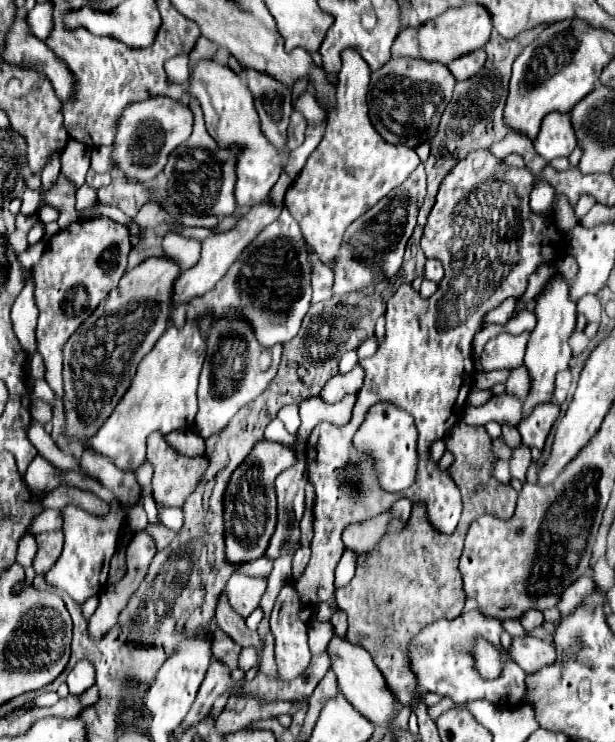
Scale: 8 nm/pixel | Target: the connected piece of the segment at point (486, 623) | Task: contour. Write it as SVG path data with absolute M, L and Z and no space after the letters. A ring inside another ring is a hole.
M477 610L463 612L461 616L457 616L453 620L437 620L433 624L429 624L417 636L417 640L411 642L411 646L409 646L411 668L417 676L419 686L427 692L435 692L439 696L449 696L459 706L463 706L471 700L487 700L491 704L505 706L507 692L511 688L511 670L519 670L519 666L513 664L513 660L509 660L509 656L505 656L507 650L501 646L501 634L503 634L501 622L479 614ZM477 638L489 640L501 652L503 670L497 680L485 680L475 670L475 660L471 656L471 650L473 650L473 644Z

